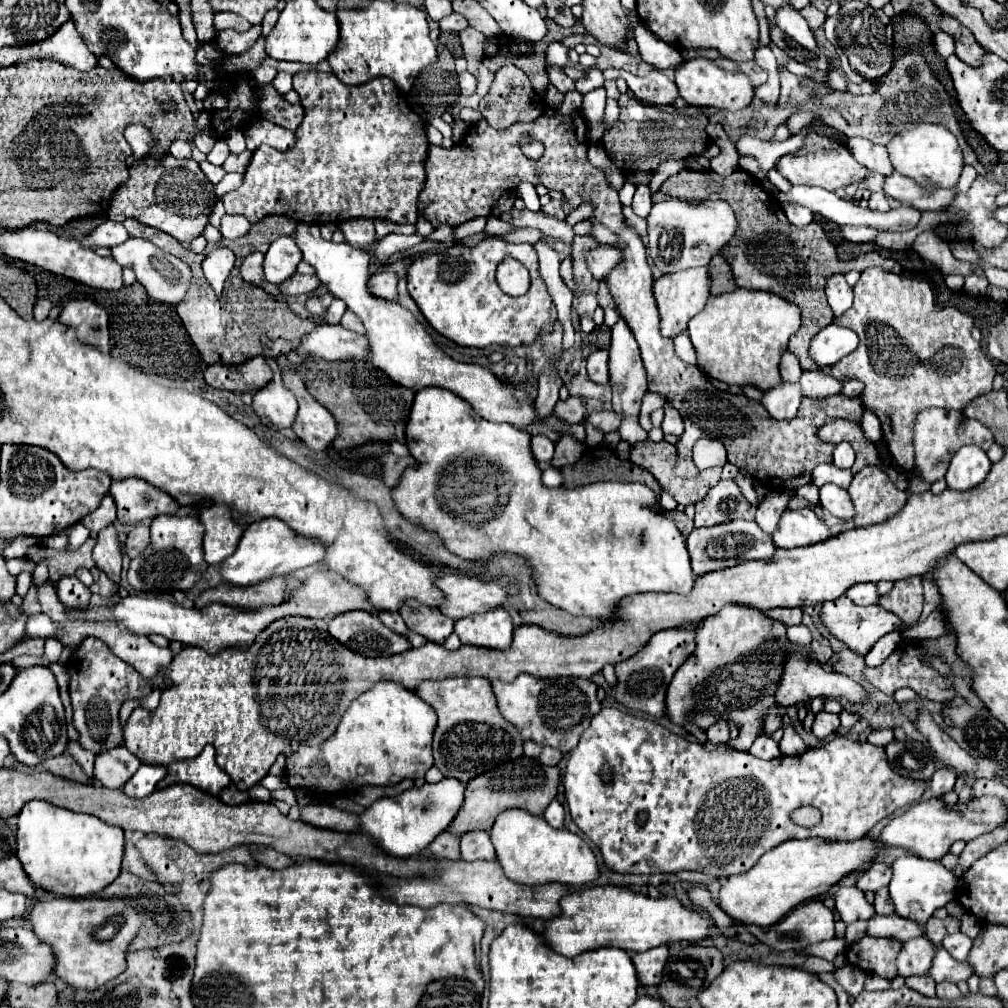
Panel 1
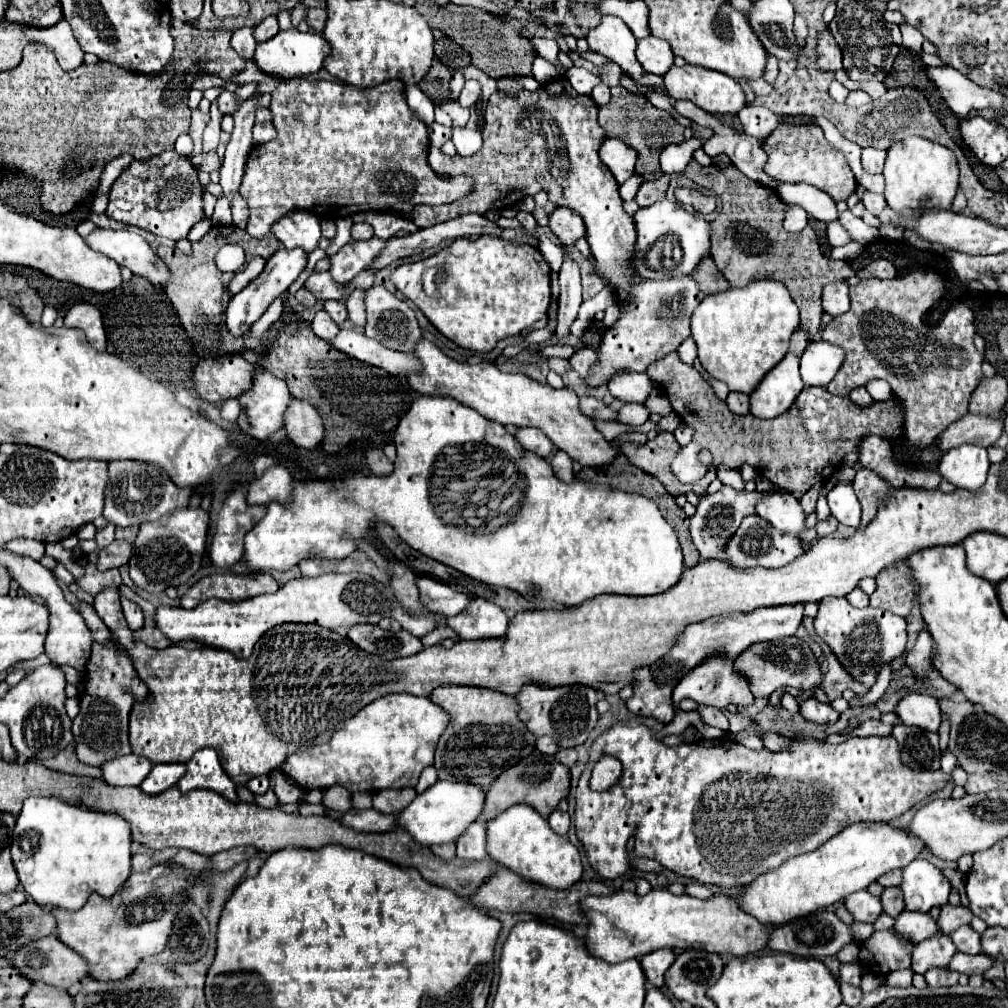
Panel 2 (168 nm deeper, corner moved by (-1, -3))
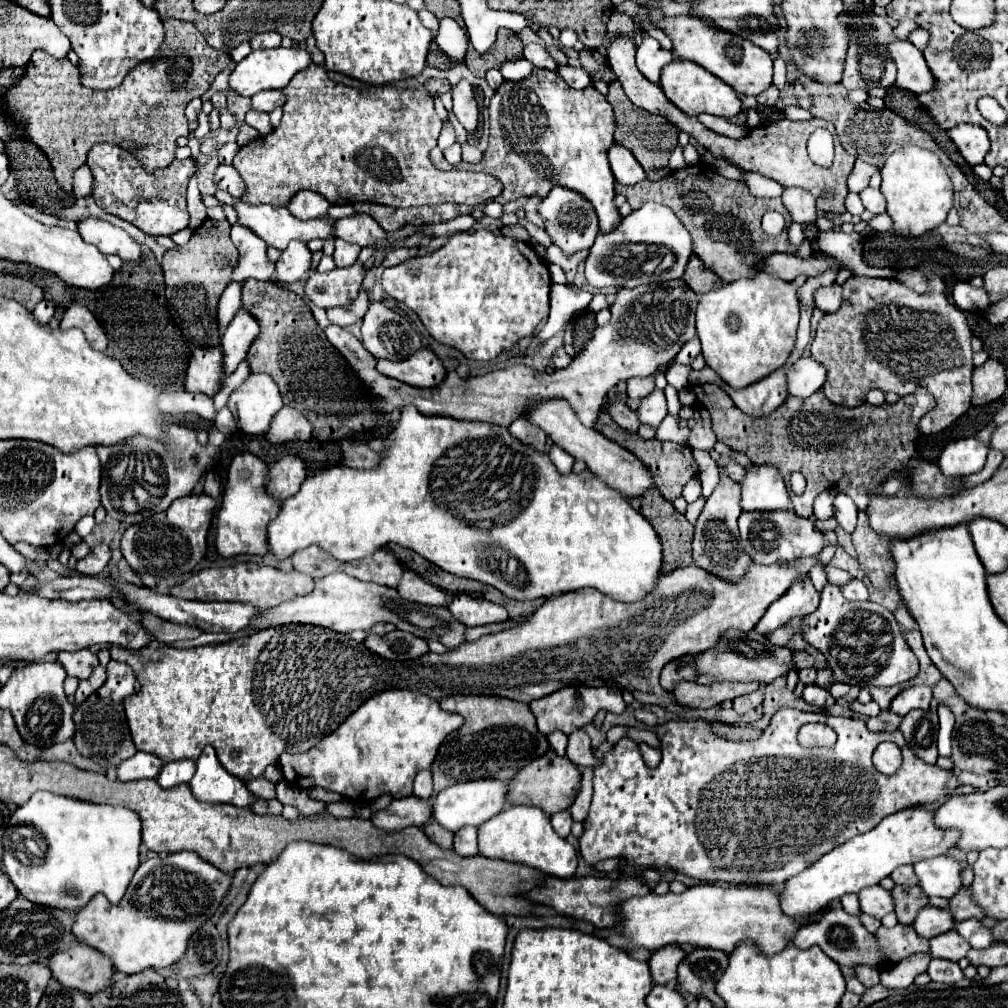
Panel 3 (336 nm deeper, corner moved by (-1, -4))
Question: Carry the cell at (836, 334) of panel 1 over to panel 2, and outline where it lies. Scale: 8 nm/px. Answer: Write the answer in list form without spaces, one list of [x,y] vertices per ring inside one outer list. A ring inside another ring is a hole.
[[[813,341],[801,355],[801,379],[805,387],[827,387],[843,363],[843,351],[823,341]]]

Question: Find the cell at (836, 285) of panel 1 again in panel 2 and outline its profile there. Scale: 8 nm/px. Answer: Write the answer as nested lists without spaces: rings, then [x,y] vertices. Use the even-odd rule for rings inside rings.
[[[845,281],[823,287],[823,311],[837,317],[849,311],[849,285]]]

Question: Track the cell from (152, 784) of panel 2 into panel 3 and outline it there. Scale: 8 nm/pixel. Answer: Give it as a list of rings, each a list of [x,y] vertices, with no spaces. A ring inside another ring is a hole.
[[[177,760],[163,764],[163,770],[157,776],[157,782],[161,788],[173,788],[177,784],[185,784],[195,774],[195,762],[193,760]]]

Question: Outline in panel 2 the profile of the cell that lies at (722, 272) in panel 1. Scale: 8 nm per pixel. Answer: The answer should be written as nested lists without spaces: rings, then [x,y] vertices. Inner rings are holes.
[[[703,257],[701,263],[695,267],[695,271],[691,273],[691,277],[697,281],[699,289],[701,289],[705,295],[719,293],[719,291],[725,291],[725,289],[729,287],[727,279],[725,279],[723,273],[715,267],[715,263],[713,263],[711,257]]]

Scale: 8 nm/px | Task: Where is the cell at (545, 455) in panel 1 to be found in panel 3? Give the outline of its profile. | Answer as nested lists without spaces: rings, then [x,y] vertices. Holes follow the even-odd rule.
[[[519,418],[515,420],[511,426],[509,426],[509,432],[511,436],[515,436],[521,444],[527,444],[531,448],[535,448],[537,452],[543,452],[545,450],[545,440],[547,440],[547,434],[533,426],[531,422],[527,422],[525,418]]]

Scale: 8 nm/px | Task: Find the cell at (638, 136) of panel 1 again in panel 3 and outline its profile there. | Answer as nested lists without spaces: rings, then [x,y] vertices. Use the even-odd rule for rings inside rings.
[[[619,82],[609,84],[607,102],[613,106],[615,120],[617,120],[615,142],[629,148],[645,172],[651,172],[655,168],[667,168],[669,154],[677,146],[677,136],[679,136],[679,130],[675,128],[675,124],[671,124],[667,118],[655,116],[643,108],[635,108],[635,104],[631,104],[631,100],[627,100],[627,94],[623,92]]]

